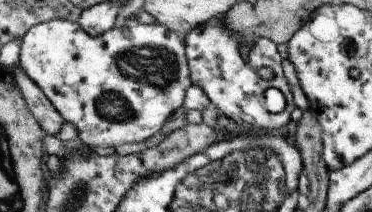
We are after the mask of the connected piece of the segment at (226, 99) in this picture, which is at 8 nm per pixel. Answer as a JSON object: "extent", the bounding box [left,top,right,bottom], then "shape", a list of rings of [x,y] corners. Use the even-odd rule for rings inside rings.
{"extent":[183,16,295,132],"shape":[[[223,16],[191,29],[183,40],[192,85],[201,87],[218,111],[230,120],[233,119],[240,129],[245,127],[264,132],[266,129],[281,129],[289,123],[295,107],[294,95],[285,79],[283,60],[274,41],[257,38],[248,50],[247,57],[243,57],[240,52],[242,41],[226,26]],[[263,67],[269,67],[273,71],[271,79],[262,79],[257,75],[257,71]],[[268,87],[276,87],[283,93],[286,99],[283,111],[274,114],[267,110],[263,93]]]}

